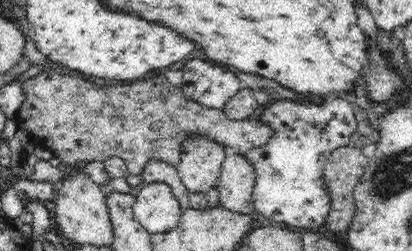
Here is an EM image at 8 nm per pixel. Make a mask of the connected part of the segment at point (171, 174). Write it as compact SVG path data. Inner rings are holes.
M151 162L141 177L147 183L159 182L171 188L171 193L177 198L180 209L184 212L189 209L189 192L185 190L176 168L163 162Z

